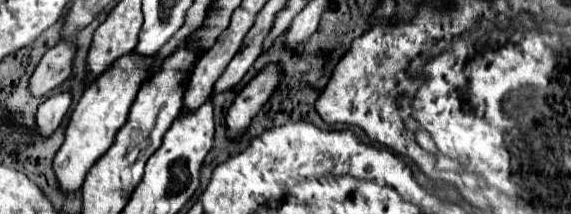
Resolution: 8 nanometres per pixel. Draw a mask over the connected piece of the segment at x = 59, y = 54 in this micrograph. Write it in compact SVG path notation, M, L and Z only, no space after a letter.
M58 42L54 48L50 48L36 70L30 76L30 94L32 98L40 98L60 86L70 76L70 64L74 58L76 46L70 42Z

